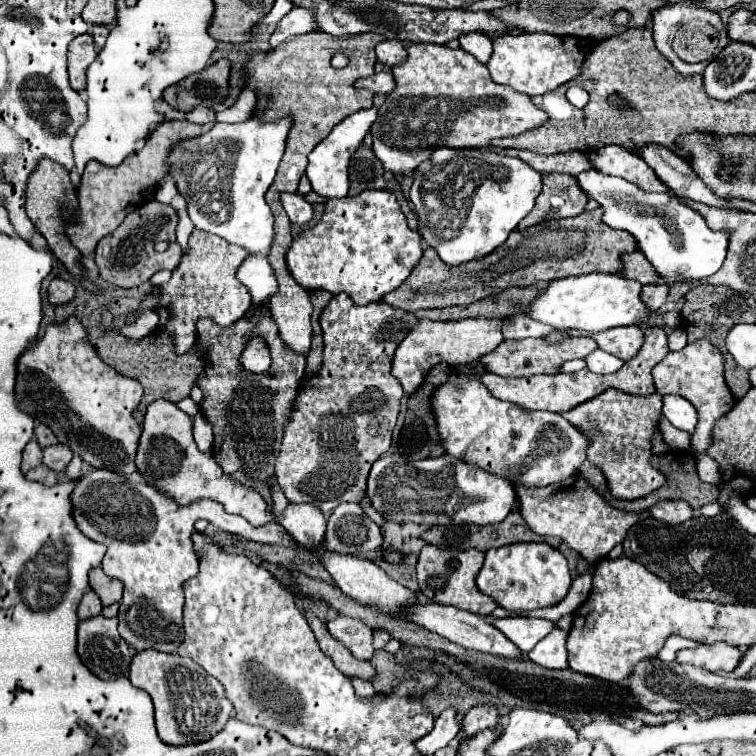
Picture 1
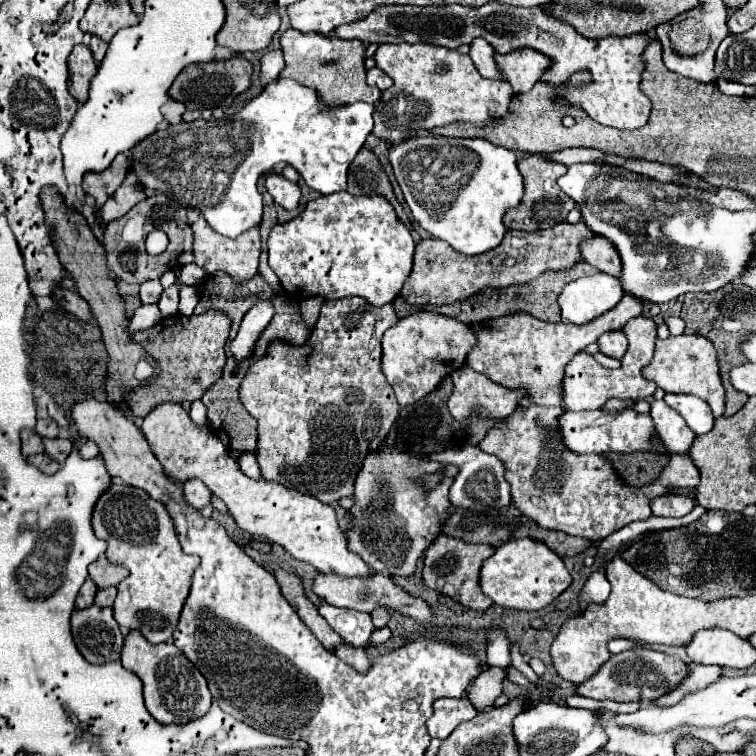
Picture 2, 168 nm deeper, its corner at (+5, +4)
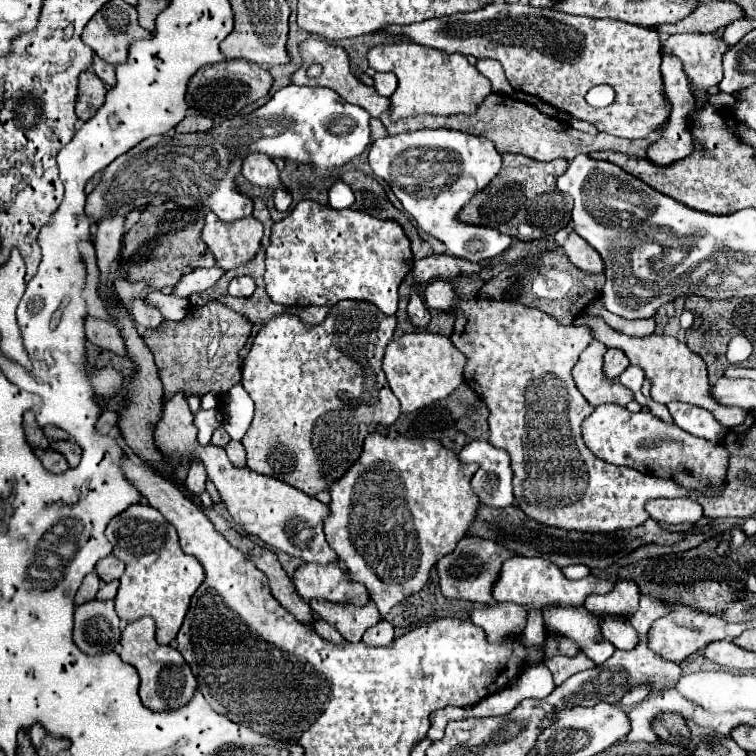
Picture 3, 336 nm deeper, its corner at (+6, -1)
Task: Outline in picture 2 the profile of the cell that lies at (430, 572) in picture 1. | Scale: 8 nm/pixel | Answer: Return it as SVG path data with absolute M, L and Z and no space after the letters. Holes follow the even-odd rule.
M442 535L424 553L424 571L422 571L424 583L426 583L426 587L452 597L454 601L458 601L470 609L486 611L492 605L492 599L482 593L478 577L480 577L482 561L488 559L490 555L494 555L494 551L496 549L492 545L474 545L474 543L464 543L462 539L456 539L456 537Z

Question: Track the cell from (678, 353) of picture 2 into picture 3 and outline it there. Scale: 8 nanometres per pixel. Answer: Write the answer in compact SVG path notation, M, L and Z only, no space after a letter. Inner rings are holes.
M595 316L575 318L575 324L587 324L593 330L595 338L601 340L607 348L623 350L627 354L629 362L637 364L645 372L645 378L651 382L651 398L657 400L659 404L669 404L673 400L681 400L681 402L689 402L689 404L695 404L695 406L703 406L725 428L733 428L737 424L743 424L747 412L737 406L717 404L709 396L707 366L705 366L703 358L697 356L693 350L689 350L689 346L679 342L677 338L671 338L671 336L665 336L665 334L661 334L661 336L659 334L651 334L651 336L643 336L643 338L631 338L627 334L615 332L611 326L607 326L601 318L595 318Z

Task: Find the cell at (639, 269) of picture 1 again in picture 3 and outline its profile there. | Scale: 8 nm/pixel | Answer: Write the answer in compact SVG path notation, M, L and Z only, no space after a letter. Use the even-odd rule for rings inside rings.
M575 232L569 234L567 242L563 244L563 250L577 268L585 272L597 272L597 274L605 272L603 266L605 262L601 260L601 254L595 248L589 248L589 244L585 244L585 240L581 240L581 236L577 236Z

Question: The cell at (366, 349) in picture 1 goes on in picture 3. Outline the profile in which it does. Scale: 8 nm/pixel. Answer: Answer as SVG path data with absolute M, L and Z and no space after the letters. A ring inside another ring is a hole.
M341 300L339 304L335 304L329 314L325 316L325 320L315 326L315 328L305 328L297 316L293 314L279 314L275 318L271 318L255 336L253 340L253 348L249 352L249 356L245 358L245 390L247 394L251 396L251 400L255 402L255 418L249 426L249 432L243 436L241 444L245 446L247 450L247 464L253 472L257 474L265 474L265 476L275 476L277 480L283 480L287 482L289 486L293 488L299 488L301 492L309 494L309 496L315 496L323 490L329 488L329 484L337 482L353 464L355 460L359 460L361 456L361 450L363 450L363 440L369 432L377 430L377 428L389 428L395 424L395 420L399 418L401 410L399 410L399 400L395 398L395 394L391 392L389 384L387 384L387 378L381 370L381 362L383 362L383 350L387 346L387 342L393 338L393 332L395 332L395 316L385 316L383 312L379 312L373 304L369 302L359 302L359 300ZM367 372L371 372L371 378L375 380L375 388L371 390L369 398L363 396L363 390L365 390L365 380L367 380Z

